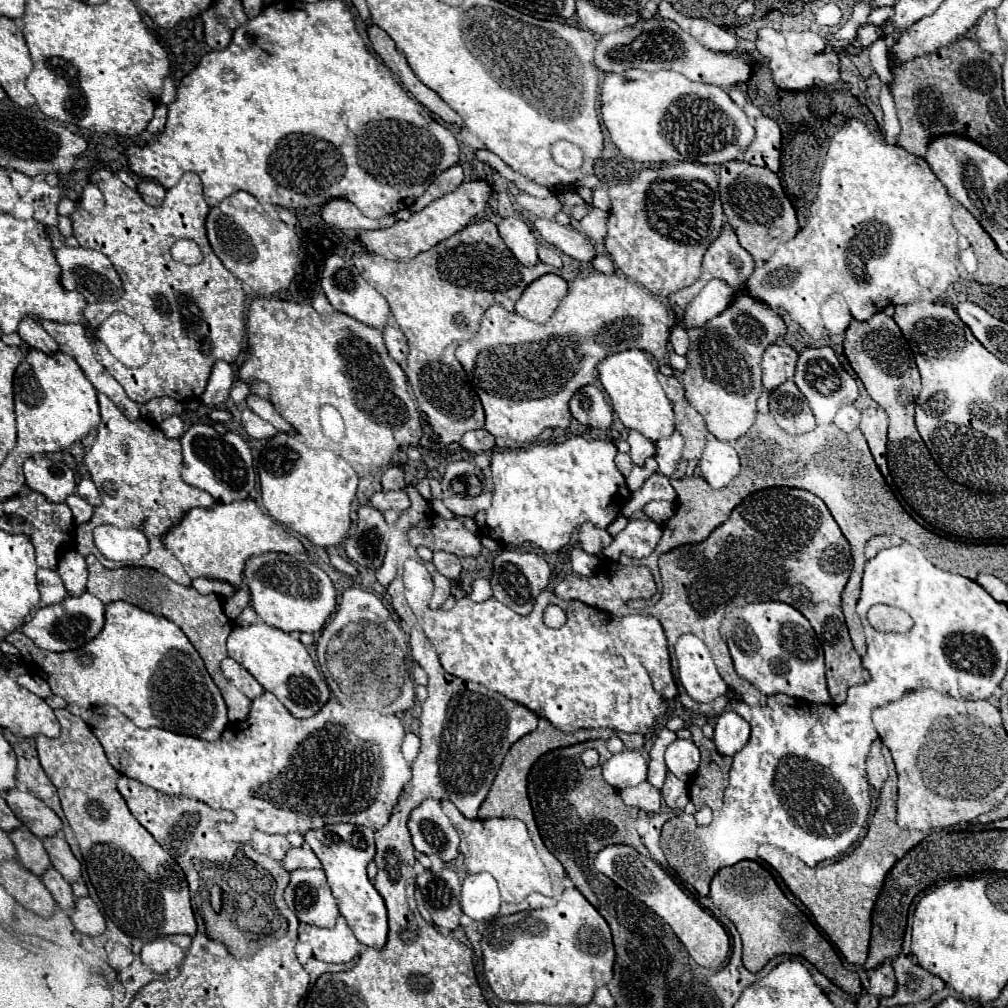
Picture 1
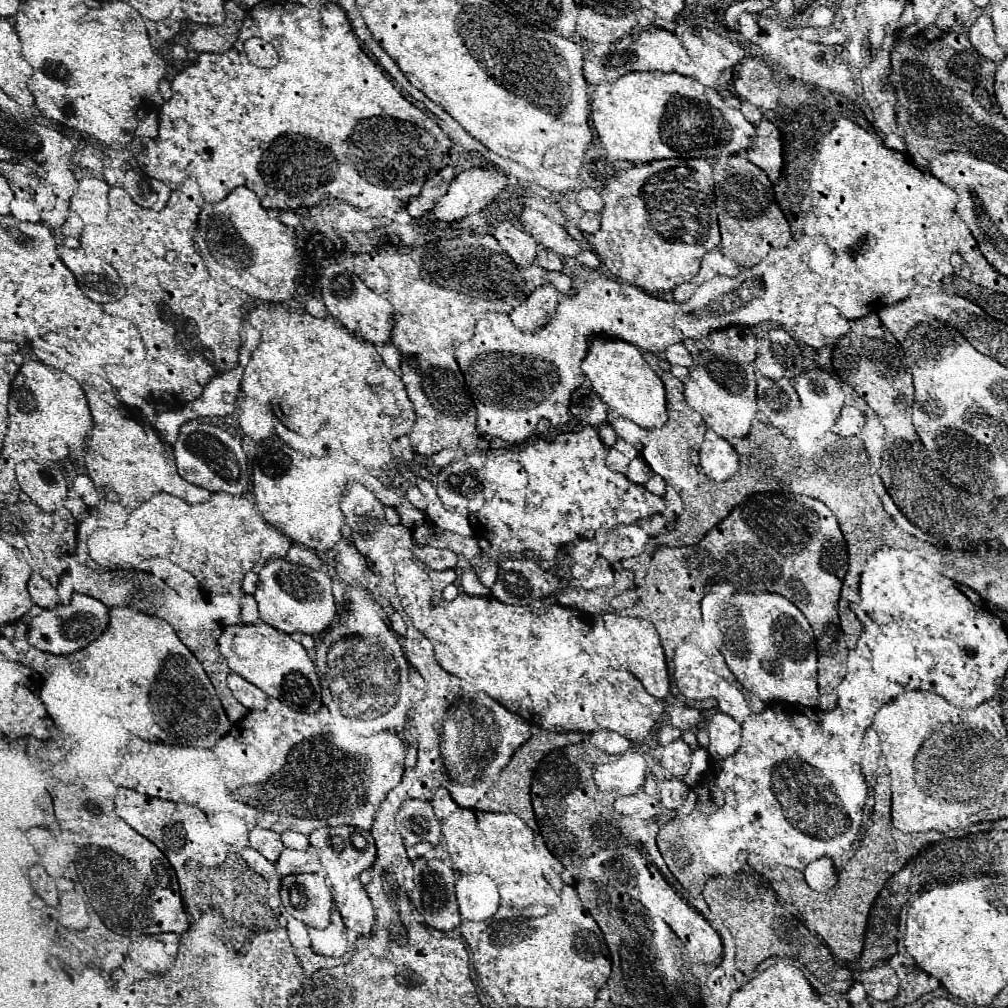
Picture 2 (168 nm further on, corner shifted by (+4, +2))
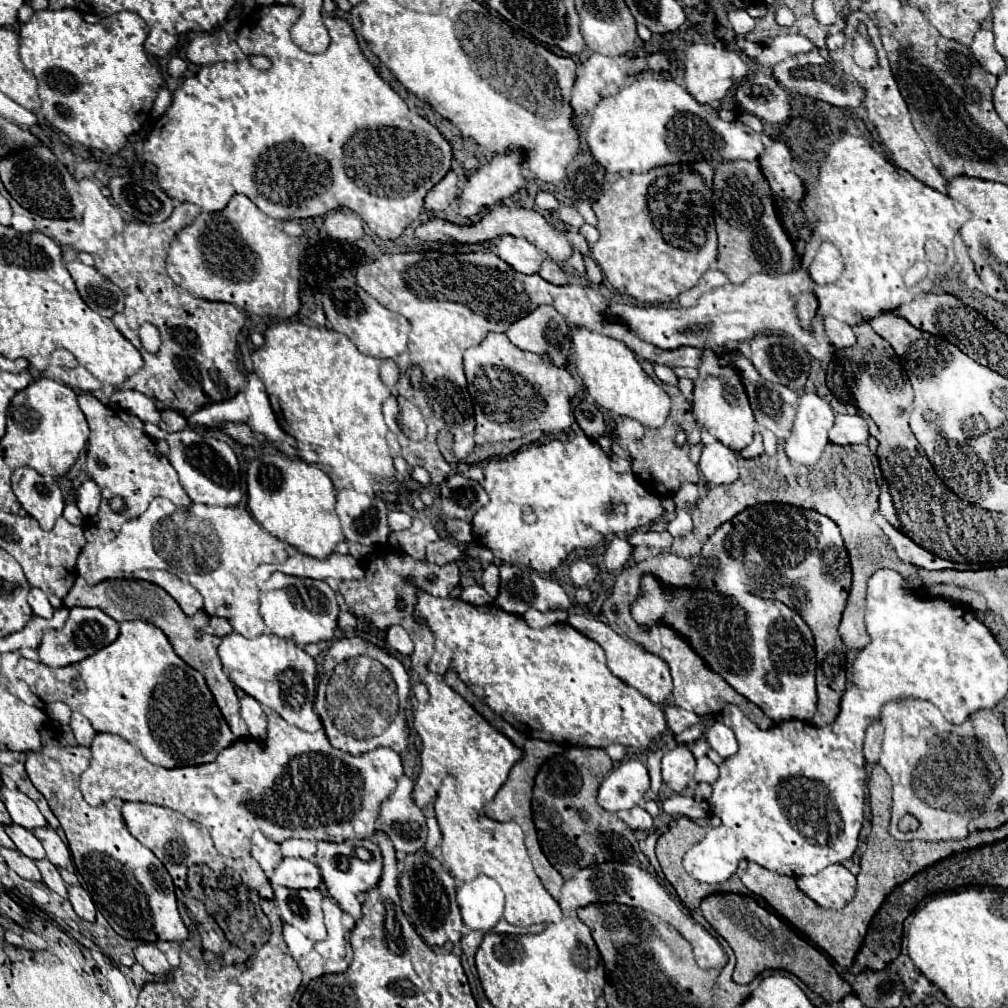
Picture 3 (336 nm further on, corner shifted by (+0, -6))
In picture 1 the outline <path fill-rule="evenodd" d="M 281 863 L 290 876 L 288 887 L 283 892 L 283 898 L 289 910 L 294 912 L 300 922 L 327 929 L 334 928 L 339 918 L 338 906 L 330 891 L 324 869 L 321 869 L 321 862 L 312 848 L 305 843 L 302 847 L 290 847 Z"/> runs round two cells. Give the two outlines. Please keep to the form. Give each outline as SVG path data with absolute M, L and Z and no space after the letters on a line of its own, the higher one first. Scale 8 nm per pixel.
M305 843L302 847L290 847L281 863L288 873L299 869L321 869L320 860L318 860L312 848Z
M299 869L289 872L289 884L283 892L283 898L289 910L294 912L300 922L332 929L339 918L336 899L330 891L324 869Z

